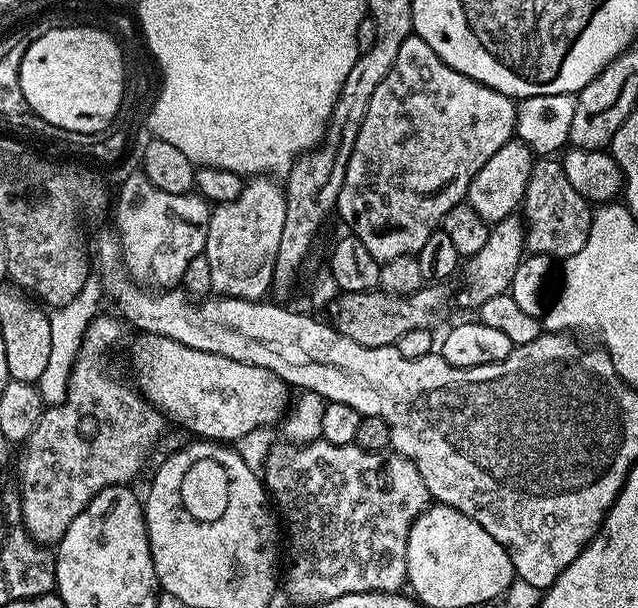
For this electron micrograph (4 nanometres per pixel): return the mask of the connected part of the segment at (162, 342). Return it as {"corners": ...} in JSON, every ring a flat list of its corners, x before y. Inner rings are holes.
{"corners":[[140,334,137,339,132,346,135,389,169,423,177,422,197,439,235,444,246,432,275,427,290,409,290,387,270,368,258,368,214,352,198,352,166,336]]}

